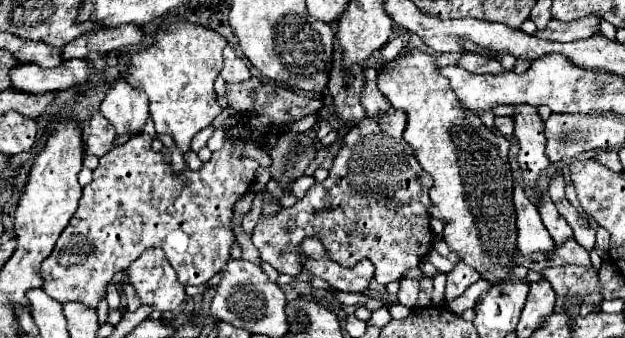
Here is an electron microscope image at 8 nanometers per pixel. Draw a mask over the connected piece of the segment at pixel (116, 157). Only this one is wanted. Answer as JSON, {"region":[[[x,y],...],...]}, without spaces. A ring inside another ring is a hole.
{"region":[[[279,83],[261,85],[257,89],[255,109],[259,111],[257,117],[241,121],[239,125],[227,131],[225,147],[213,153],[209,163],[203,163],[199,171],[185,171],[177,175],[171,167],[165,165],[161,153],[151,151],[151,137],[147,133],[137,133],[123,145],[115,145],[107,155],[99,159],[99,167],[93,171],[93,181],[83,187],[83,197],[75,215],[71,217],[69,225],[63,229],[59,241],[55,243],[53,253],[41,265],[41,277],[45,279],[43,291],[57,299],[59,303],[83,303],[85,307],[97,309],[99,303],[105,299],[107,285],[111,283],[113,275],[129,267],[147,247],[161,247],[173,265],[179,283],[183,285],[203,285],[207,283],[217,271],[221,271],[229,261],[231,245],[235,243],[235,235],[229,227],[229,219],[233,215],[233,205],[249,191],[255,179],[255,169],[259,167],[257,161],[251,159],[237,159],[231,157],[231,143],[235,139],[261,139],[265,133],[279,133],[281,123],[297,121],[309,113],[315,113],[323,105],[321,99],[299,97],[297,93],[281,87]]]}

